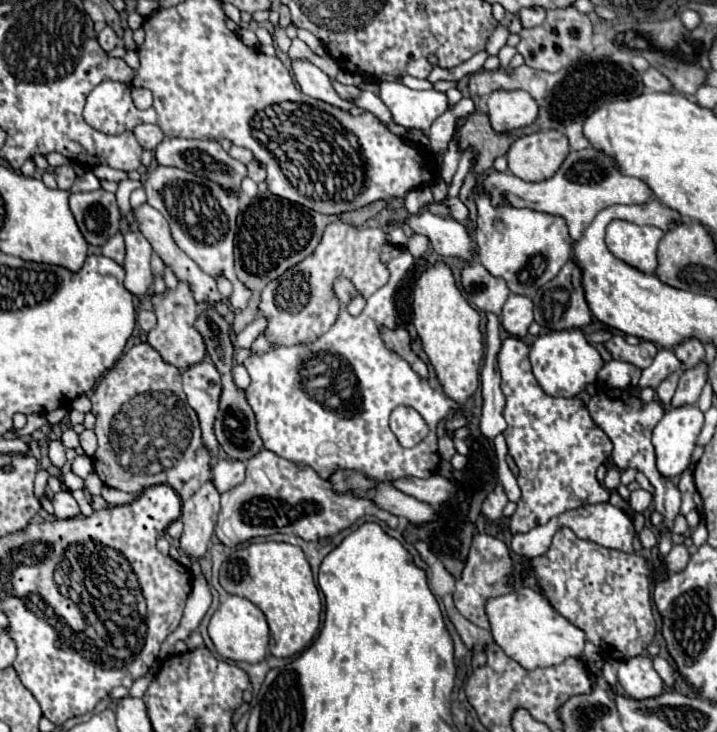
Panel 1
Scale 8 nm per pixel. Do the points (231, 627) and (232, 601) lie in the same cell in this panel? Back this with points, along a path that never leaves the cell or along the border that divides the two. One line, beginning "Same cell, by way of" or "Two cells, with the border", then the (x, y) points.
Same cell, by way of (239, 621)

